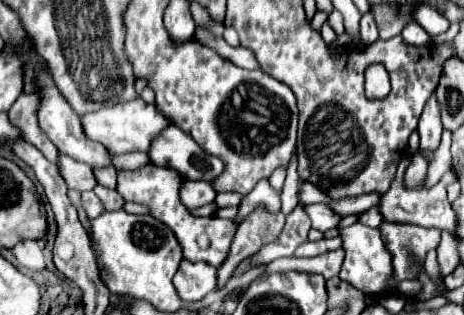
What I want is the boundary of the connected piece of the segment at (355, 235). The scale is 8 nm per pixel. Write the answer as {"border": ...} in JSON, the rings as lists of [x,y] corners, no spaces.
{"border":[[[355,222],[349,228],[341,230],[343,236],[343,250],[345,250],[345,260],[339,272],[341,280],[347,280],[351,286],[359,288],[363,294],[375,296],[381,292],[389,292],[387,288],[387,278],[391,274],[391,254],[385,250],[381,234],[377,228],[369,228],[361,222]]]}

